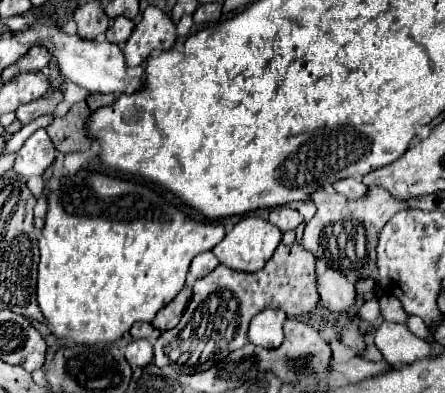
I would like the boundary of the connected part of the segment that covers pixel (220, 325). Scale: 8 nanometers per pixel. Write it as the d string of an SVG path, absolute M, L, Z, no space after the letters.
M294 242L290 246L280 246L272 254L272 258L266 262L266 266L254 274L248 272L238 272L228 266L216 266L208 276L202 276L194 282L192 286L192 298L178 322L178 326L164 330L160 338L154 344L154 364L156 366L170 366L178 374L196 374L198 370L206 370L214 364L214 348L232 352L238 346L244 346L248 342L248 322L252 320L254 314L266 308L282 308L288 316L302 316L314 312L314 306L318 302L316 294L316 268L314 268L314 256L304 250L302 244Z

